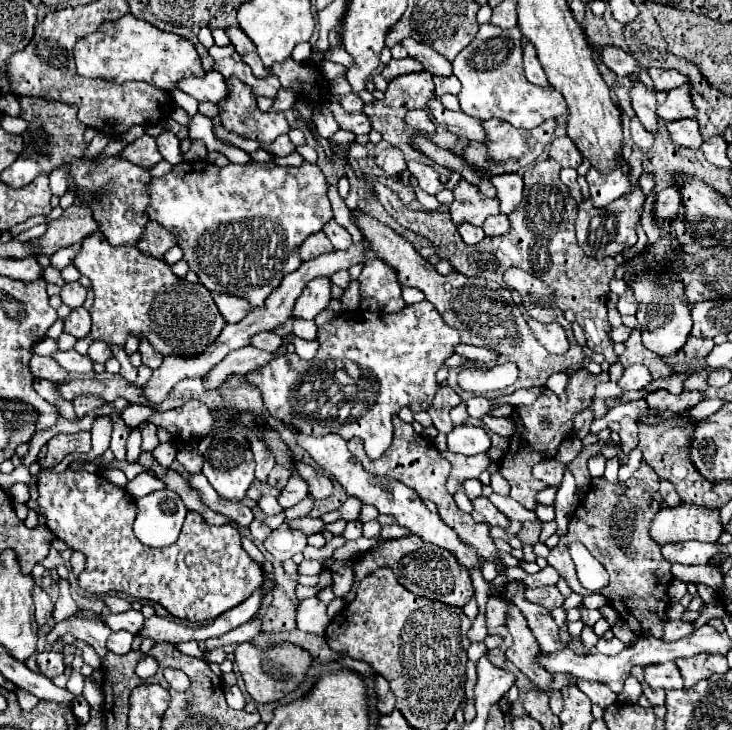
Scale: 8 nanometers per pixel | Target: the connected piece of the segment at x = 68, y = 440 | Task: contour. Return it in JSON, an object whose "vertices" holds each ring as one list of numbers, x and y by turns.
{"vertices":[[78,432,78,434,58,434,48,442,48,452,40,460,42,468,50,468,58,464,66,454,72,452,90,452,90,434,88,432]]}

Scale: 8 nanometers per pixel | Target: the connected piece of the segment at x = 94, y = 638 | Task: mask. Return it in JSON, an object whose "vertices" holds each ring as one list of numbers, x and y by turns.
{"vertices":[[80,610,78,616,66,618,62,622,58,622,50,634,46,636,48,642,54,642,56,638,64,636,66,632,74,634,78,640,94,646,94,650,100,654,100,658,104,658,104,650,106,650,106,640,112,634,112,630,108,628,108,624,104,620,100,620,100,616,92,610]]}

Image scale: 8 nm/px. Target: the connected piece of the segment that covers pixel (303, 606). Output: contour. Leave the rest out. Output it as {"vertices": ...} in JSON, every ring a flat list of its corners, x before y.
{"vertices":[[308,598,298,604,298,628,310,634,324,634,326,626,330,624,326,616,326,604,318,598]]}

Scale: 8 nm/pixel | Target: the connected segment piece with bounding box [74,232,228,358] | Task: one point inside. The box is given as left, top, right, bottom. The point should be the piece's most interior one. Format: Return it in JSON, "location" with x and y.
{"location":[137,294]}

